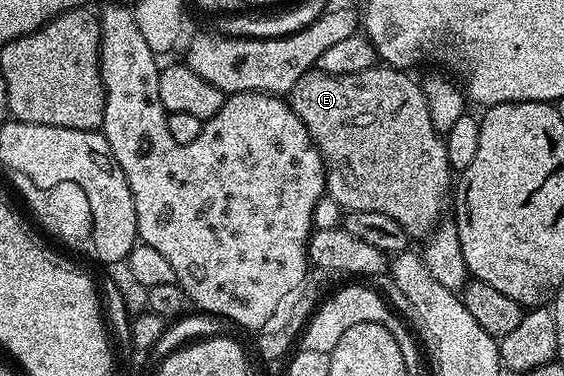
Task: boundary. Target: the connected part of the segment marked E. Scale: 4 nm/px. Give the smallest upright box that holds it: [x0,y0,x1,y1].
[287,65,455,241]

